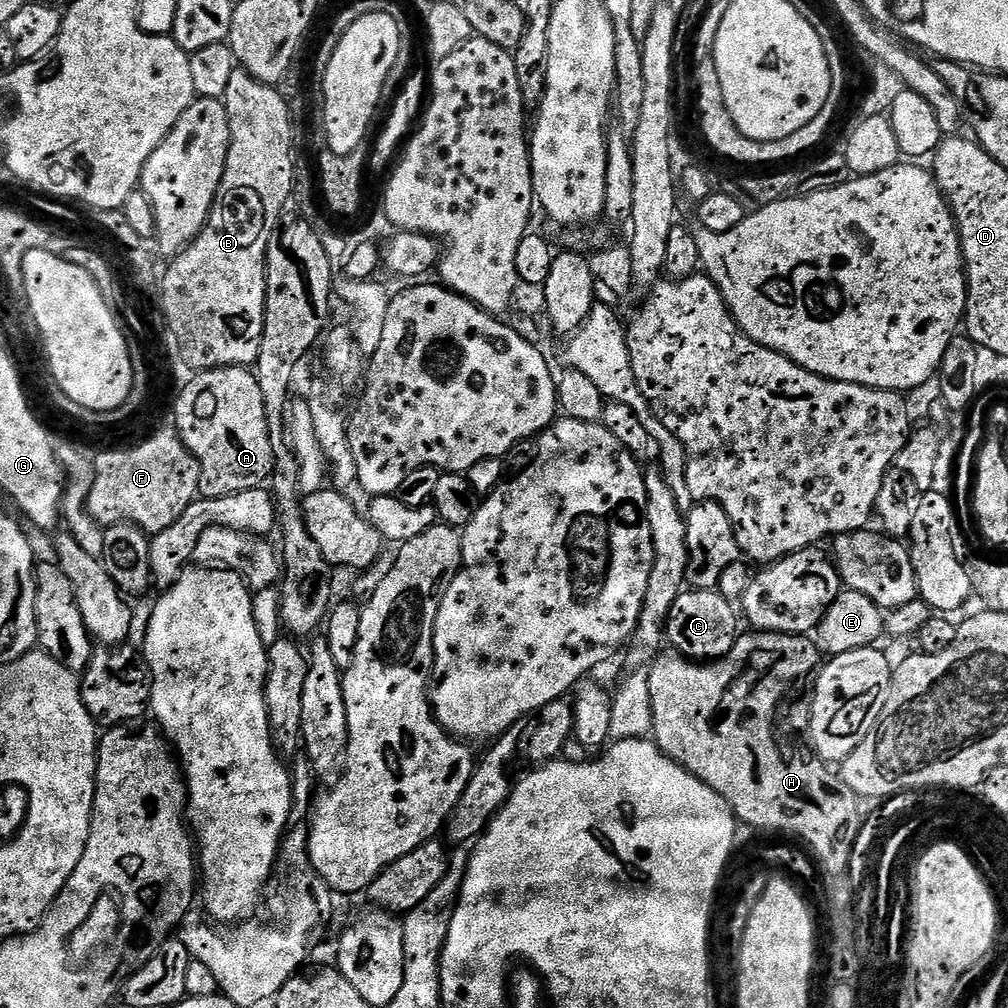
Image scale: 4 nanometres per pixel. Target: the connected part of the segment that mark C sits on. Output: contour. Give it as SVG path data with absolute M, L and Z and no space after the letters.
M692 588L681 592L678 602L674 602L674 606L668 615L666 625L667 643L680 655L688 657L693 662L721 660L736 645L738 639L738 631L736 632L738 612L737 609L735 612L732 608L735 608L733 601L727 600L726 597L720 595L719 591L710 588Z

